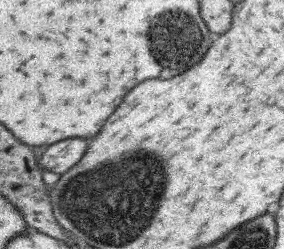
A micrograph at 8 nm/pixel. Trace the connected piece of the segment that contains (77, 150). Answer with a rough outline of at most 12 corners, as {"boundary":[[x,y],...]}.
{"boundary":[[88,142],[50,144],[39,168],[62,175],[80,161]]}

